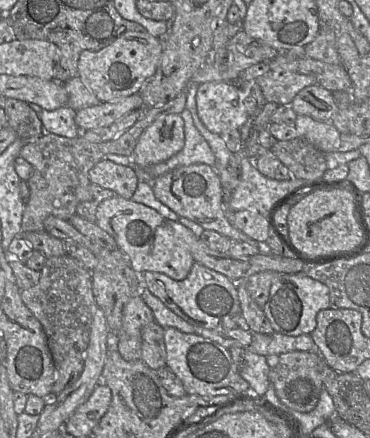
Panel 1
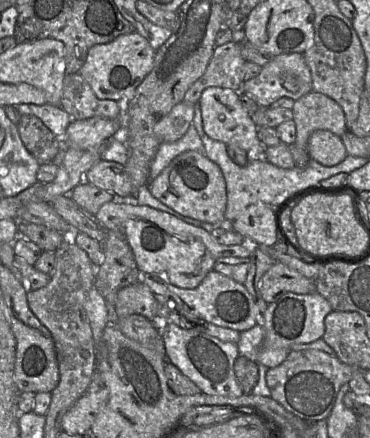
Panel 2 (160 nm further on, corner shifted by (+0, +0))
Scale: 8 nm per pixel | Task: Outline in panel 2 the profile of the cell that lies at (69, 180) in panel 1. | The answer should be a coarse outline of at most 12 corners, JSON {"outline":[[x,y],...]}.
{"outline":[[242,43],[215,47],[205,73],[183,102],[198,104],[208,87],[242,92]]}

